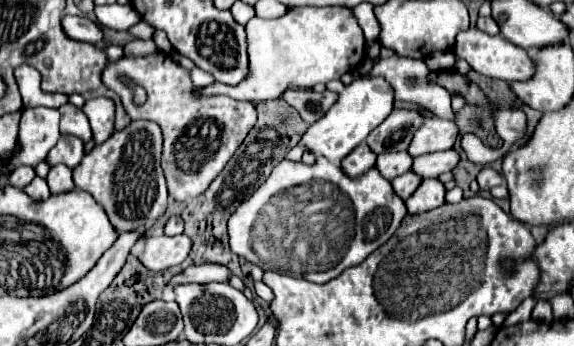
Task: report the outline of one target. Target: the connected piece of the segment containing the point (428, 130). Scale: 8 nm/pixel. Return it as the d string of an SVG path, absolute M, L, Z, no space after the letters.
M425 118L425 124L415 132L407 152L415 158L427 152L441 152L453 148L455 140L459 136L459 130L453 120L441 120L441 118Z

